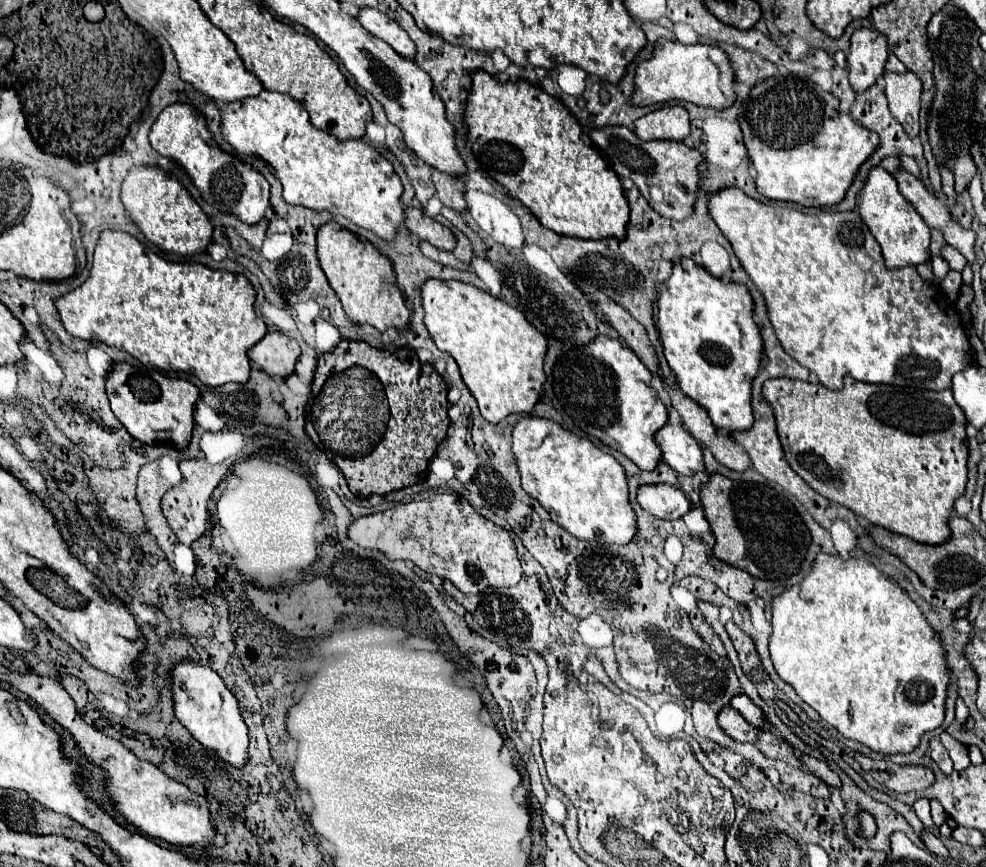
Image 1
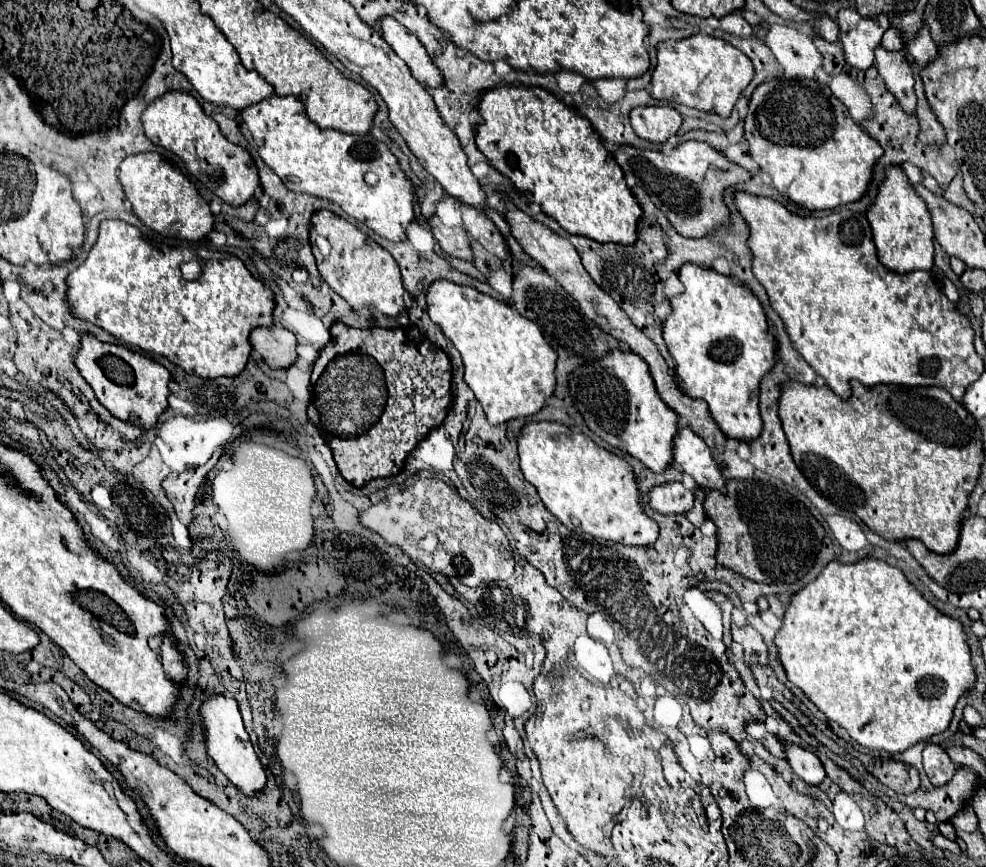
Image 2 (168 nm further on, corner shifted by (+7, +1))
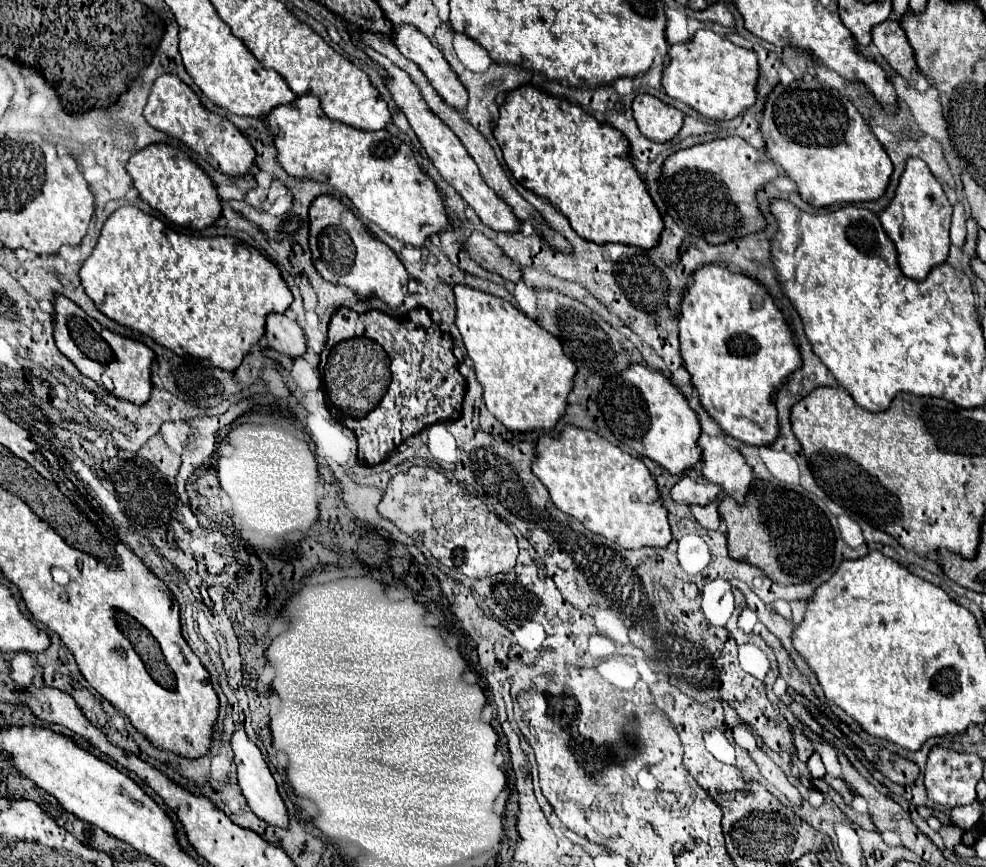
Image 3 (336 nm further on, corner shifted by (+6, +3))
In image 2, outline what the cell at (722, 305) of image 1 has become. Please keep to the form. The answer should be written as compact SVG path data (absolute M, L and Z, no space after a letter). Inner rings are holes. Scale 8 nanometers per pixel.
M684 264L678 272L684 292L670 298L672 312L664 320L664 342L676 364L676 380L680 390L692 398L702 398L720 430L736 440L750 442L760 436L762 420L758 412L758 386L760 378L774 366L776 346L774 336L768 334L768 324L758 298L732 278L722 276L710 268Z

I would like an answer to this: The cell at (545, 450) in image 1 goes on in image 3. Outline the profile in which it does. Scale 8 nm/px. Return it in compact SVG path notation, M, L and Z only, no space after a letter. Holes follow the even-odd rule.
M567 426L559 438L541 436L533 474L547 486L559 510L621 548L663 548L671 542L667 508L661 504L657 482L647 466L593 430Z

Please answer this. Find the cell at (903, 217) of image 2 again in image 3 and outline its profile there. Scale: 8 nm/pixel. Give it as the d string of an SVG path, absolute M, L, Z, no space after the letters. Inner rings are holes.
M911 158L905 166L905 172L899 180L895 198L891 204L879 214L879 220L895 242L899 252L899 266L905 276L913 280L923 280L931 268L943 264L949 256L949 224L951 224L953 206L947 200L941 182L929 172L923 160Z

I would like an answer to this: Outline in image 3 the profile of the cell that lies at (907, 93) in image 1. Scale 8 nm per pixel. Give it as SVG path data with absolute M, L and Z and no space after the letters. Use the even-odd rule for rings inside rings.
M895 16L873 26L873 44L879 48L881 56L889 62L889 66L913 88L921 92L931 88L931 80L919 70L913 48Z

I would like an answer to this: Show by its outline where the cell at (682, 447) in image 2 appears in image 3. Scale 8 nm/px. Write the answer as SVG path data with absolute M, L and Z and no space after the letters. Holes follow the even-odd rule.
M701 434L699 446L703 448L703 458L699 462L701 474L719 484L725 494L733 496L739 504L745 502L749 484L755 480L755 474L743 454L725 442L725 434L709 436Z

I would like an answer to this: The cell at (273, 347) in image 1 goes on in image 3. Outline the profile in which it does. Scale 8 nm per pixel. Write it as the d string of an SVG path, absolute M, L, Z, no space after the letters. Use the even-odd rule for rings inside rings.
M269 314L265 336L267 336L269 348L279 350L283 354L289 354L291 358L303 356L307 350L305 332L287 314Z

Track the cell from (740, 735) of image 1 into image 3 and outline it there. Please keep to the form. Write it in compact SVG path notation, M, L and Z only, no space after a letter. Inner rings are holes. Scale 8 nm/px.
M795 732L795 734L793 734L793 742L795 742L795 748L797 748L799 760L801 760L801 762L807 762L809 756L813 754L813 744L811 744L811 740L809 740L807 736Z

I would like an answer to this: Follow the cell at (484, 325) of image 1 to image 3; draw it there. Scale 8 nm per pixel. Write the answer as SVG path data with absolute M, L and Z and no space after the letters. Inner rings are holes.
M455 286L457 328L485 388L487 410L509 430L553 430L565 416L567 396L573 388L575 364L565 356L561 342L527 318L511 302L497 296Z

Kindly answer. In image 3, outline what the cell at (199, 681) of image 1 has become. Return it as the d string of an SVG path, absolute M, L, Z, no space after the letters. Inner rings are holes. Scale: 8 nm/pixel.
M237 726L235 734L233 734L233 752L235 752L235 764L237 764L237 778L239 778L239 788L245 796L245 800L249 802L251 810L261 818L265 820L267 824L271 826L279 826L279 828L289 828L289 814L287 814L287 808L277 792L277 782L267 766L267 762L263 760L263 754L261 750L251 744L243 732L243 726Z

